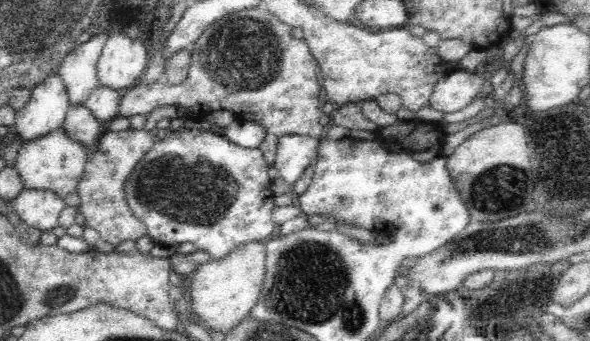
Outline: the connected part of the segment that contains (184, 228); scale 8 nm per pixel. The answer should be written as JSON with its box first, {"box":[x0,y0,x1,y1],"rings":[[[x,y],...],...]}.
{"box":[125,125,277,260],"rings":[[[188,125],[186,129],[170,130],[167,137],[161,141],[156,140],[153,147],[140,159],[125,183],[125,196],[132,213],[145,223],[146,235],[156,243],[164,247],[180,245],[180,243],[194,243],[199,250],[208,252],[212,260],[222,259],[231,251],[251,241],[264,241],[271,236],[276,223],[273,221],[272,212],[277,204],[276,196],[270,190],[272,180],[268,176],[270,165],[265,160],[259,148],[250,149],[238,146],[230,142],[226,137],[216,133],[216,130],[200,131],[198,128]]]}

